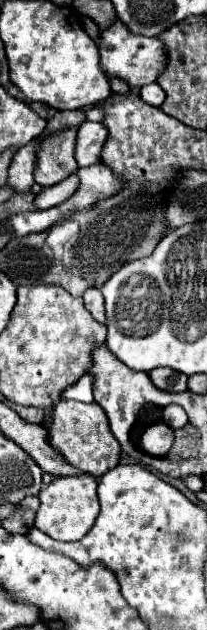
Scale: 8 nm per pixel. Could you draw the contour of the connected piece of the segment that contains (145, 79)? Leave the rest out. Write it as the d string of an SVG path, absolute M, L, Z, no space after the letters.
M119 17L113 19L113 23L105 29L101 29L99 39L95 41L99 55L101 55L101 69L107 77L119 77L123 79L131 89L155 83L157 77L163 73L167 65L167 51L165 43L159 37L145 37L145 35L133 35Z

